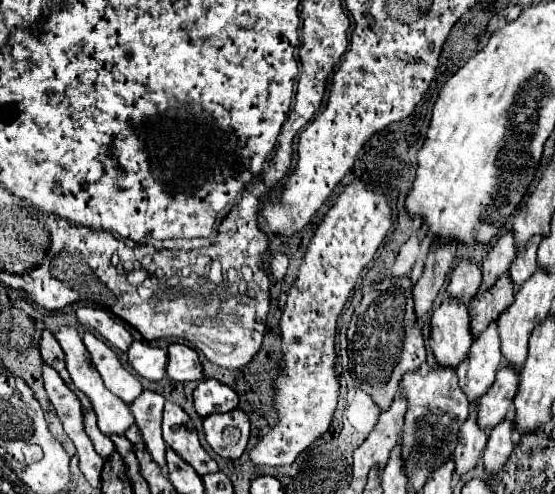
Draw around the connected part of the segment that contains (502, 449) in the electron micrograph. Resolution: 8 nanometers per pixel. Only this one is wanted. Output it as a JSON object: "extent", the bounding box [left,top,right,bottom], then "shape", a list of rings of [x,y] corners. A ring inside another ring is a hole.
{"extent":[482,417,514,473],"shape":[[[506,417],[502,423],[498,423],[498,427],[490,431],[488,445],[482,457],[486,471],[496,473],[506,463],[512,449],[514,449],[514,419]]]}

